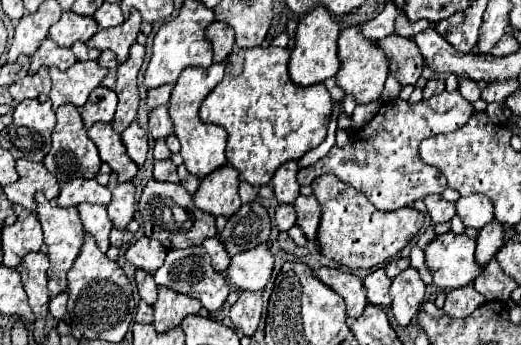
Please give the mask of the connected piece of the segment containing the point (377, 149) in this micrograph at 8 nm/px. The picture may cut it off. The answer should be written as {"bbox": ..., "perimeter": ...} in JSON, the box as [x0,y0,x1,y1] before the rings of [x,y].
{"bbox":[297,91,475,211],"perimeter":[[[443,91],[441,95],[435,95],[429,101],[419,101],[415,105],[409,105],[403,99],[393,99],[389,103],[383,103],[373,121],[359,129],[347,147],[333,147],[315,165],[303,167],[297,175],[297,181],[299,185],[311,185],[315,177],[333,173],[343,183],[361,191],[381,211],[407,207],[425,195],[443,193],[447,189],[445,175],[439,173],[437,167],[423,163],[419,157],[419,143],[431,135],[463,127],[473,113],[475,107],[467,103],[459,91]]]}

